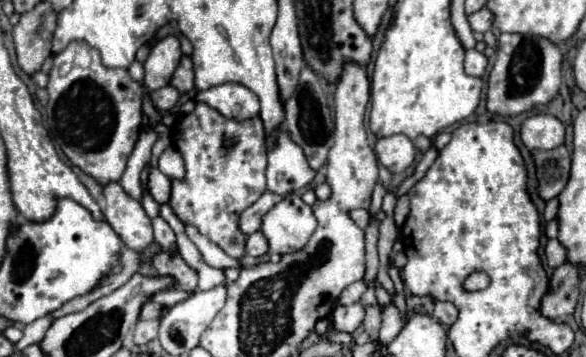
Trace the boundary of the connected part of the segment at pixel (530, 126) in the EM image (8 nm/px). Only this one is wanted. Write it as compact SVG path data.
M535 114L521 124L521 142L529 150L553 150L565 142L565 128L555 116Z

